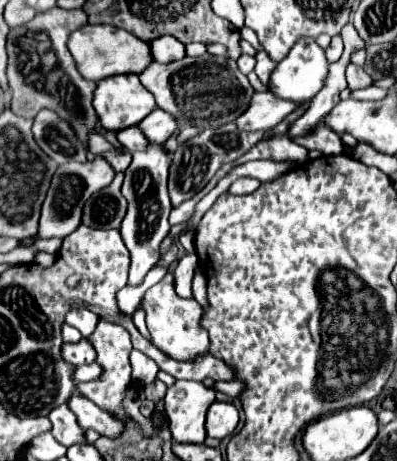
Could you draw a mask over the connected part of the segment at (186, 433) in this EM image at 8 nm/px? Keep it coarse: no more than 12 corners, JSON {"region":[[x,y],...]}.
{"region":[[199,381],[167,389],[165,413],[177,443],[203,443],[215,389]]}

